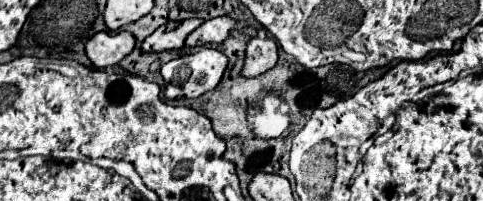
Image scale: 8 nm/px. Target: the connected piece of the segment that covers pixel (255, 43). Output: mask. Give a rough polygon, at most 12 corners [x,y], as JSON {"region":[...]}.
{"region":[[270,38],[246,46],[242,76],[260,76],[274,68],[278,46]]}

